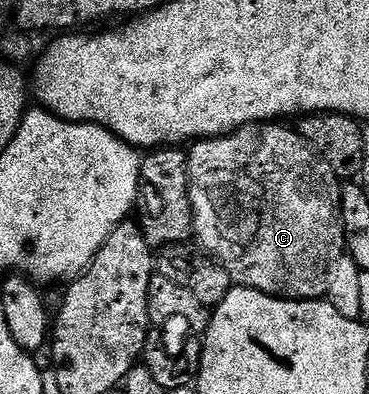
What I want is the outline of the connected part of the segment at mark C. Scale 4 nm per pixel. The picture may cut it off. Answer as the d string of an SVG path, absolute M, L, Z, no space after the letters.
M259 123L245 125L234 133L226 133L223 137L207 137L199 139L189 146L190 158L190 202L194 212L193 236L203 245L209 256L228 271L231 282L243 289L255 289L270 297L281 297L288 301L316 301L326 296L326 277L334 261L343 256L346 248L345 227L342 224L341 203L344 196L340 179L332 171L332 167L315 153L297 128L285 129L282 123Z

